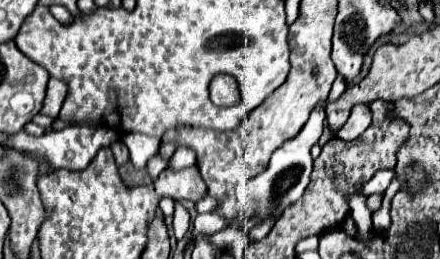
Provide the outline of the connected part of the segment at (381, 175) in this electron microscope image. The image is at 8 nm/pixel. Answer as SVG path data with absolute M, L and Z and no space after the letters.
M381 169L381 171L377 171L375 177L369 179L369 181L361 187L361 193L363 193L363 195L371 195L371 193L383 195L383 191L389 187L393 175L395 175L393 169Z

